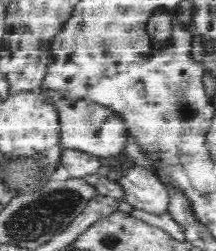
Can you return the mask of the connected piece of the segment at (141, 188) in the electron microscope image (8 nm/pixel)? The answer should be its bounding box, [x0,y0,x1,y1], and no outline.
[119,166,170,216]

